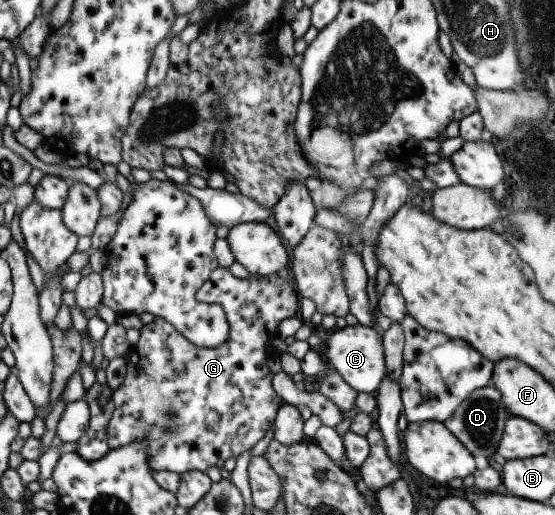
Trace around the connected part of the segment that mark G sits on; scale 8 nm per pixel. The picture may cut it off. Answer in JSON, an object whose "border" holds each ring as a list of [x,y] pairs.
{"border":[[[218,267],[210,273],[209,279],[196,291],[195,300],[205,304],[221,306],[227,326],[229,326],[227,339],[215,348],[201,348],[187,341],[178,331],[175,331],[173,326],[170,326],[167,322],[163,322],[161,318],[155,317],[152,322],[142,326],[137,343],[133,346],[129,346],[127,350],[127,359],[125,360],[125,364],[127,365],[125,377],[121,385],[115,388],[111,394],[114,409],[112,410],[110,419],[105,425],[108,447],[110,450],[117,450],[120,446],[125,446],[130,442],[136,442],[144,438],[144,440],[146,440],[147,464],[150,466],[150,470],[153,471],[167,470],[172,473],[181,474],[192,470],[205,472],[207,467],[213,465],[220,468],[222,462],[227,460],[227,458],[231,458],[231,456],[237,458],[238,454],[250,449],[255,442],[269,430],[269,427],[272,426],[277,409],[285,405],[285,402],[280,400],[279,397],[275,395],[275,391],[271,389],[271,377],[273,375],[267,367],[267,358],[277,352],[272,347],[272,341],[278,338],[276,328],[279,322],[285,318],[297,317],[297,296],[292,292],[289,280],[279,277],[277,273],[267,274],[267,276],[249,273],[249,278],[239,279],[227,272],[227,269]]]}

